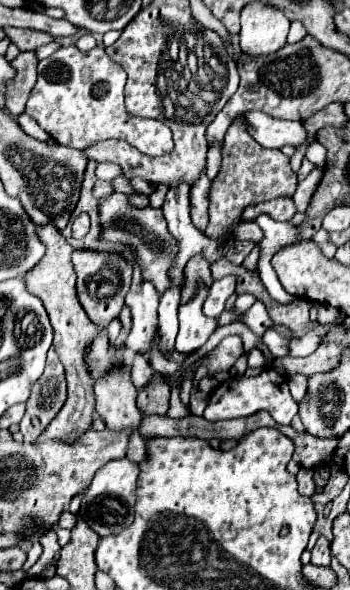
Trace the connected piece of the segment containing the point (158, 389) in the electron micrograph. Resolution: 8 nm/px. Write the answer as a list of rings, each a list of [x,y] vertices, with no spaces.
[[[155,379],[151,387],[139,391],[137,409],[141,415],[165,415],[169,409],[169,389],[171,387],[167,383],[159,383],[159,379]]]

